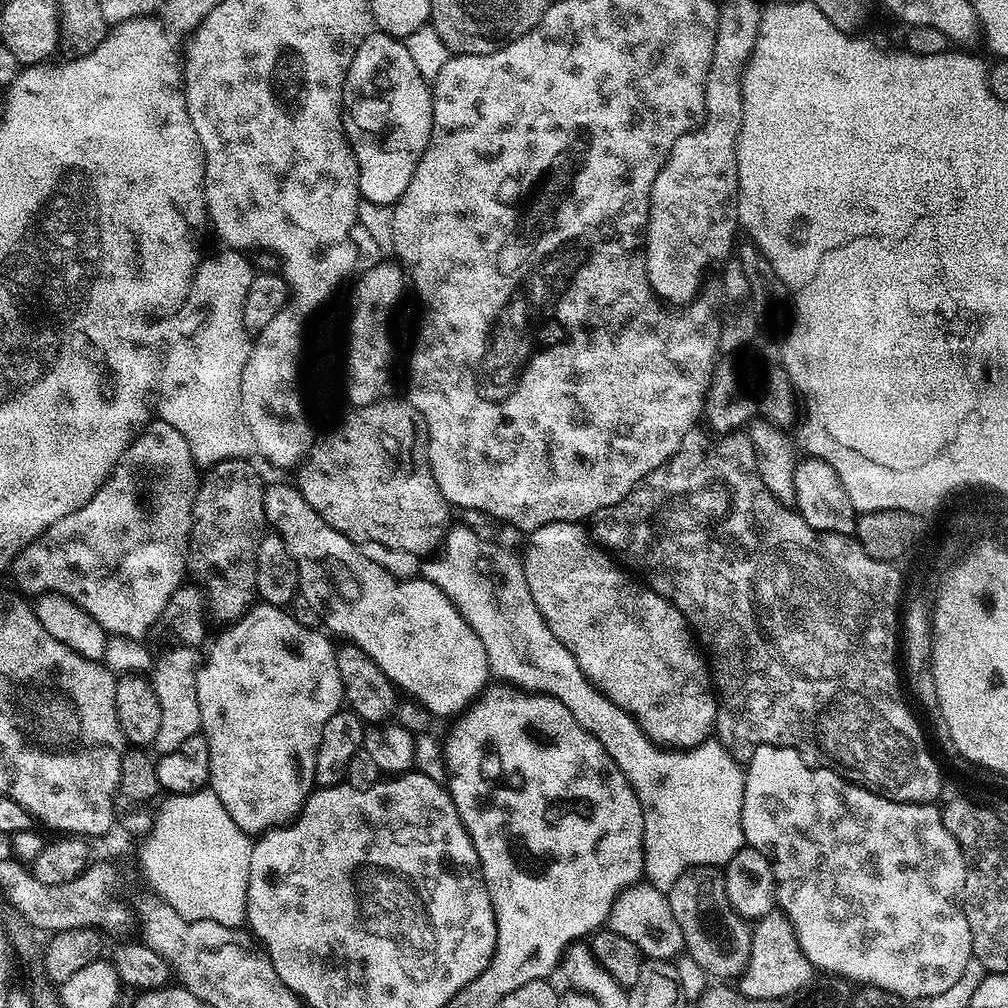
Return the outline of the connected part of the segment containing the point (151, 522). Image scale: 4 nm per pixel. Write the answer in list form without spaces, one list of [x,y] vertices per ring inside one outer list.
[[[157,419],[155,423],[149,423],[128,445],[104,485],[80,508],[58,518],[38,539],[31,540],[10,569],[21,588],[17,589],[25,597],[57,592],[86,610],[105,632],[139,641],[156,623],[161,623],[170,598],[185,583],[184,571],[190,568],[192,511],[201,481],[186,438],[164,420]]]

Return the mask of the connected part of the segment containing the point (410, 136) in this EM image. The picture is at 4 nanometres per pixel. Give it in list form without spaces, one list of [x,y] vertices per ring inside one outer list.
[[[376,30],[358,46],[344,79],[343,109],[344,134],[358,166],[359,195],[370,202],[395,204],[406,186],[410,186],[410,178],[414,178],[418,162],[432,137],[434,122],[429,81],[419,73],[403,39]]]

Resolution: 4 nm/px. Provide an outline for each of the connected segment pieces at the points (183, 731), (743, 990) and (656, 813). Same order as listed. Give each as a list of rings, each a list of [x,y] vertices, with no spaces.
[[[192,646],[175,647],[155,657],[154,667],[150,673],[154,694],[158,694],[158,706],[162,706],[162,726],[158,726],[158,738],[154,745],[160,756],[170,754],[170,750],[178,750],[178,746],[182,746],[186,738],[194,738],[201,731],[196,689],[197,649]]]
[[[773,910],[767,916],[757,919],[752,928],[748,963],[738,977],[738,991],[743,996],[749,996],[755,1000],[782,998],[794,994],[799,988],[804,988],[812,983],[813,979],[812,964],[804,957],[788,917]]]
[[[449,527],[443,533],[438,551],[428,558],[433,560],[423,561],[423,577],[433,580],[456,603],[461,614],[467,617],[486,648],[493,677],[501,676],[504,679],[501,681],[529,694],[552,696],[558,702],[562,702],[562,706],[566,706],[566,710],[574,714],[578,726],[594,734],[594,738],[602,742],[606,754],[614,758],[618,770],[622,770],[622,774],[638,794],[638,802],[642,806],[644,876],[659,892],[666,894],[671,884],[684,872],[701,870],[700,868],[706,867],[707,864],[724,866],[728,863],[740,848],[745,847],[744,831],[740,821],[744,797],[744,768],[741,761],[739,764],[716,738],[709,738],[702,744],[683,750],[669,750],[667,747],[658,746],[657,741],[648,735],[644,725],[636,717],[610,702],[610,698],[598,691],[576,661],[572,651],[554,636],[550,626],[542,618],[535,598],[530,594],[521,557],[517,553],[515,556],[514,553],[499,548],[496,540],[483,541],[474,534],[473,529],[455,527]]]

